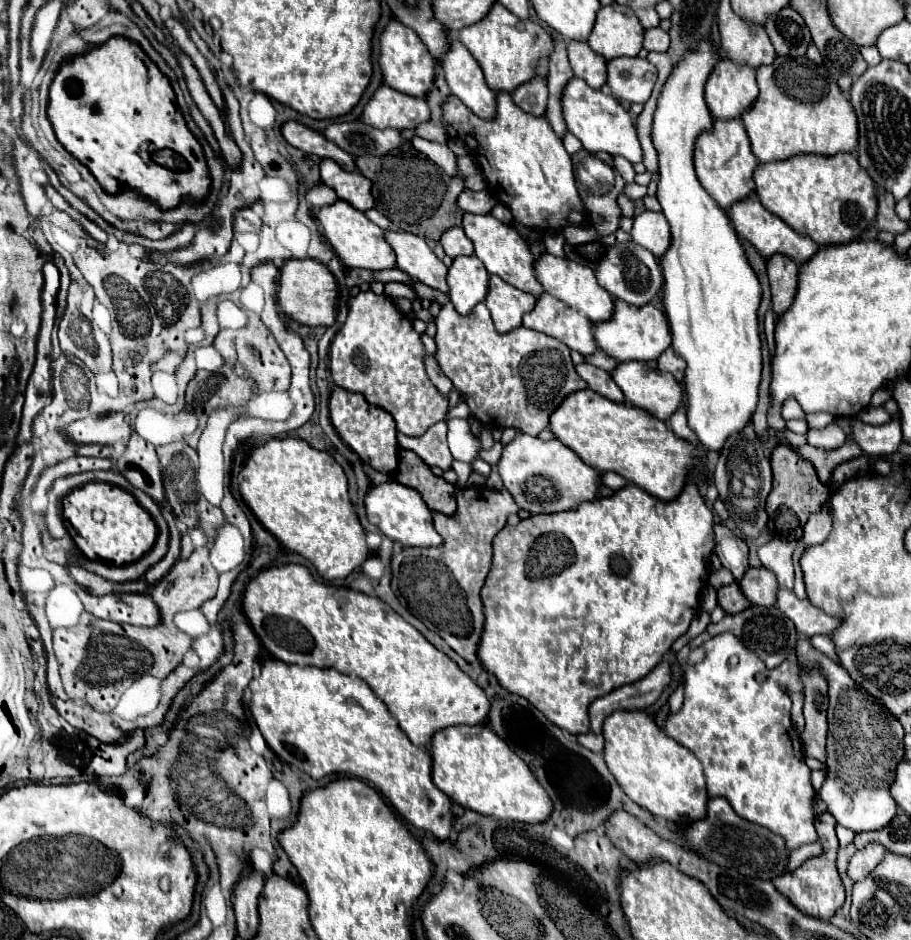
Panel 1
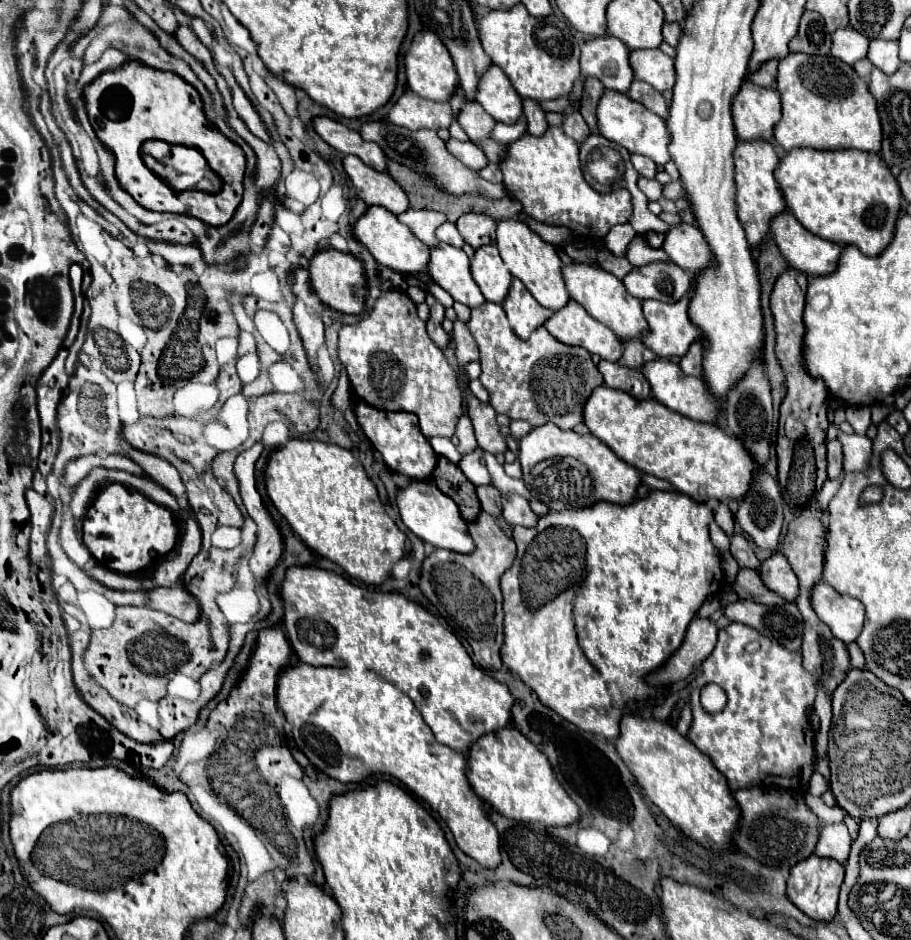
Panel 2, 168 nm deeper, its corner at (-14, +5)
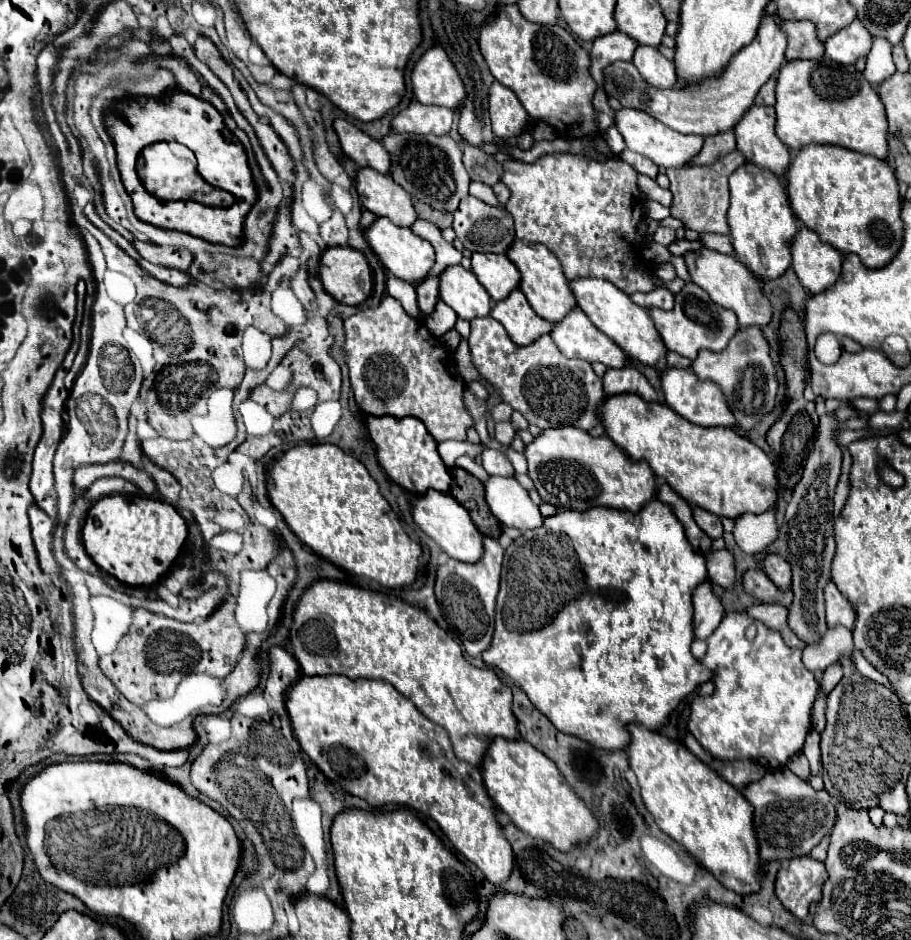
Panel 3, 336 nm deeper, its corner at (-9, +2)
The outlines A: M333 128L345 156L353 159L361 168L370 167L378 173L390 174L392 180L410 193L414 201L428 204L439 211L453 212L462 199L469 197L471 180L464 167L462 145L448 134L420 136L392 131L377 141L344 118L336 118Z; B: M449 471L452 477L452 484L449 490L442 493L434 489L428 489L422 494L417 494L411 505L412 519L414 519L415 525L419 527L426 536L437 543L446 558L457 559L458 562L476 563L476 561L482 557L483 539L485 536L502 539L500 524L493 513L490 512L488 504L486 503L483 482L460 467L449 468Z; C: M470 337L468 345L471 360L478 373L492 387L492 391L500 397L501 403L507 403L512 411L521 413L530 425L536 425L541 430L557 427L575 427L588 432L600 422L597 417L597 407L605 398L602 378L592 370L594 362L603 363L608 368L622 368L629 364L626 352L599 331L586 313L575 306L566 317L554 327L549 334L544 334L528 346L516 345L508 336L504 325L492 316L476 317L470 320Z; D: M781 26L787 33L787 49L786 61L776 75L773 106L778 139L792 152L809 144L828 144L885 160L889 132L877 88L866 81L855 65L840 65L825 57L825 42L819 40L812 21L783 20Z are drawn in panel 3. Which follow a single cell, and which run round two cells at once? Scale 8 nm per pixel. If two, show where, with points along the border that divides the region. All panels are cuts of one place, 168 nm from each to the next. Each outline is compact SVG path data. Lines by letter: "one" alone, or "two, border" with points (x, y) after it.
A: two, border (381, 140), (380, 144), (389, 154), (390, 158), (389, 173)
B: two, border (446, 492), (469, 514), (475, 527), (484, 536)
C: two, border (549, 333), (551, 340), (566, 356), (569, 358), (582, 358), (590, 364)
D: two, border (824, 57), (817, 60), (793, 59), (786, 61)

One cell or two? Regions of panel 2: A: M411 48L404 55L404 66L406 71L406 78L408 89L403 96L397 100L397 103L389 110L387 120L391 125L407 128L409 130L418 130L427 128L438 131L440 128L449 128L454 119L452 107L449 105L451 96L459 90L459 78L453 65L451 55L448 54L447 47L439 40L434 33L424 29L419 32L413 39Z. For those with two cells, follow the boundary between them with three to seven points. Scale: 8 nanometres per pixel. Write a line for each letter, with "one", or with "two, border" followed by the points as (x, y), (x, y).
A: two, border (408, 89), (433, 101), (448, 101)

